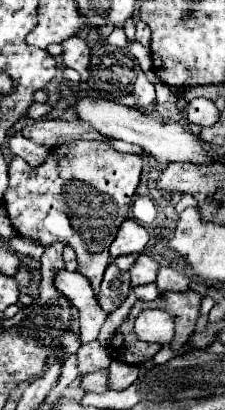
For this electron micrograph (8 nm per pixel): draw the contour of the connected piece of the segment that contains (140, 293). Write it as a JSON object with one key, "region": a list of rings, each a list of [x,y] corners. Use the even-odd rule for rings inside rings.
{"region":[[[155,283],[137,285],[137,287],[133,287],[133,291],[135,291],[135,295],[137,295],[139,301],[153,301],[159,295]]]}

